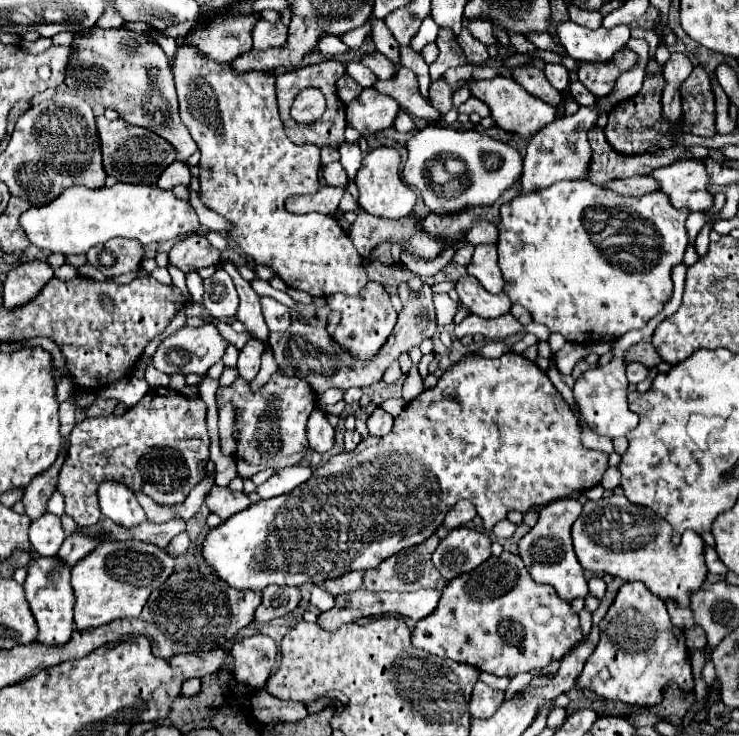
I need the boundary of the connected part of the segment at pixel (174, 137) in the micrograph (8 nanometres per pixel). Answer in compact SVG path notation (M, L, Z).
M93 27L81 33L83 35L77 37L73 43L81 49L81 53L77 53L77 57L73 57L73 61L69 63L65 85L73 91L91 91L93 101L97 103L99 87L113 87L109 91L107 107L119 111L121 119L131 125L153 129L153 133L161 135L175 147L177 161L187 163L187 159L197 151L197 145L179 119L173 75L163 49L159 45L149 45L143 39L143 33L131 33L123 29Z

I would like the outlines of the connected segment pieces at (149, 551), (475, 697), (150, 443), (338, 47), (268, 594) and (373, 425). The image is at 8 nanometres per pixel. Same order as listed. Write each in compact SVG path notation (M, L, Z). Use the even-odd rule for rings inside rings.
M99 543L89 557L83 557L71 569L71 585L75 591L75 627L81 631L107 625L119 617L139 617L151 591L155 591L173 573L173 565L173 557L167 551L149 543Z
M477 681L475 687L473 687L471 703L469 703L471 717L489 719L499 709L501 703L503 703L503 693L501 691L495 691L495 689L487 687L483 681Z
M157 387L157 389L149 389L145 397L121 417L109 415L109 417L79 421L71 431L69 451L59 471L57 491L65 497L65 513L73 517L79 527L95 525L101 519L97 491L99 485L105 481L121 483L133 493L145 493L159 505L183 503L189 491L205 477L207 471L205 467L209 461L209 435L205 427L205 415L207 415L207 407L201 399L185 401L181 393L169 387Z
M325 35L325 37L319 39L319 51L329 59L351 53L351 49L339 37L331 37L331 35Z
M269 585L263 591L263 603L255 611L257 623L267 623L291 613L299 605L299 589L287 585Z
M377 407L367 419L367 427L369 427L371 435L379 435L379 437L387 435L393 427L393 417L387 411L383 411L381 407Z

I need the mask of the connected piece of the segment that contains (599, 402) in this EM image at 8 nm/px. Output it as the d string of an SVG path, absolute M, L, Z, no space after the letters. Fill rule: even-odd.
M679 263L671 269L671 277L673 277L673 295L669 297L669 301L665 303L663 311L659 315L655 315L653 319L649 319L649 323L641 329L641 331L629 331L625 333L625 337L617 339L611 347L613 351L613 359L605 365L605 367L597 367L597 369L589 369L585 371L573 385L573 397L575 397L575 403L577 403L577 409L581 413L581 417L585 419L587 427L597 433L597 435L603 435L603 437L609 437L609 439L615 439L615 437L623 437L629 429L637 427L639 423L639 417L637 413L629 411L627 409L627 377L625 377L625 353L629 351L631 345L643 341L643 339L651 339L655 327L671 317L679 305L681 305L681 295L683 295L683 287L685 287L685 273L687 273L687 265L685 263Z

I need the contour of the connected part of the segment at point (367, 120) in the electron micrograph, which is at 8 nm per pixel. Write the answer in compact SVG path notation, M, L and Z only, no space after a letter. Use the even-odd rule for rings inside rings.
M363 89L361 95L353 99L345 109L347 125L357 129L361 135L389 129L395 121L397 111L397 101L375 89Z

